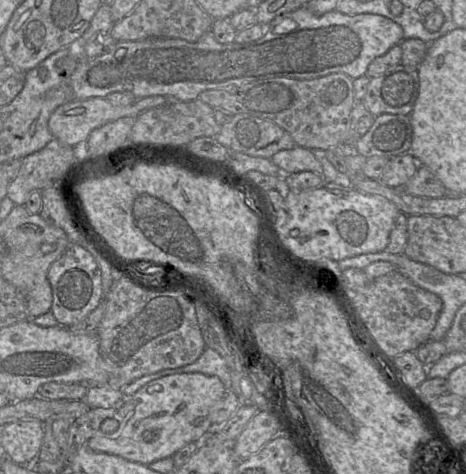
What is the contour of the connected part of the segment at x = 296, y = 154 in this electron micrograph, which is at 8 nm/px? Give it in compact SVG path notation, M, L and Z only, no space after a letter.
M296 145L292 149L277 152L270 159L283 174L312 171L321 177L323 175L321 163L308 148Z

